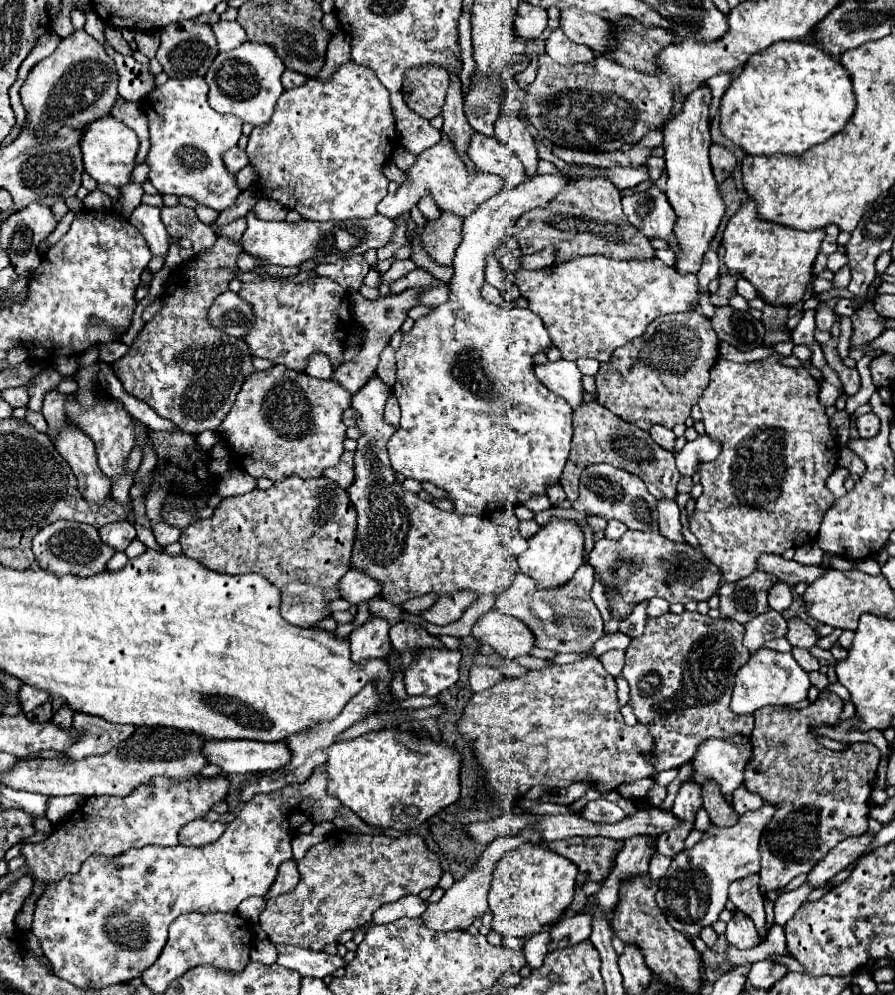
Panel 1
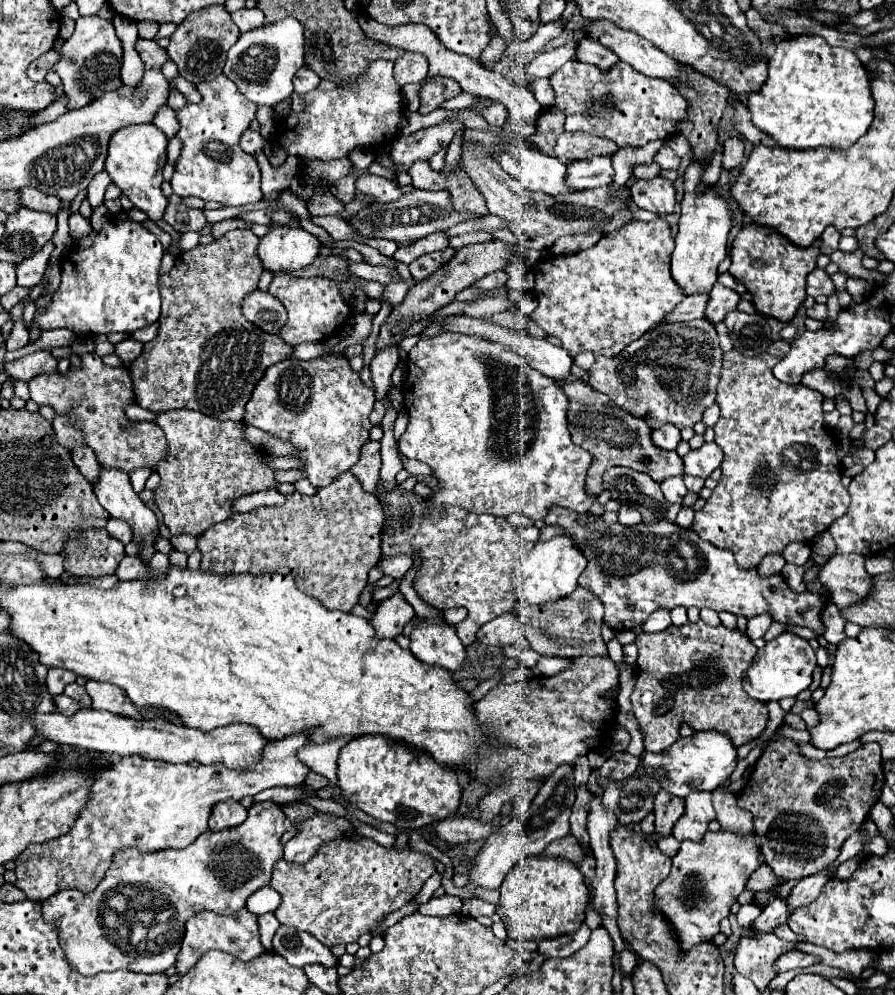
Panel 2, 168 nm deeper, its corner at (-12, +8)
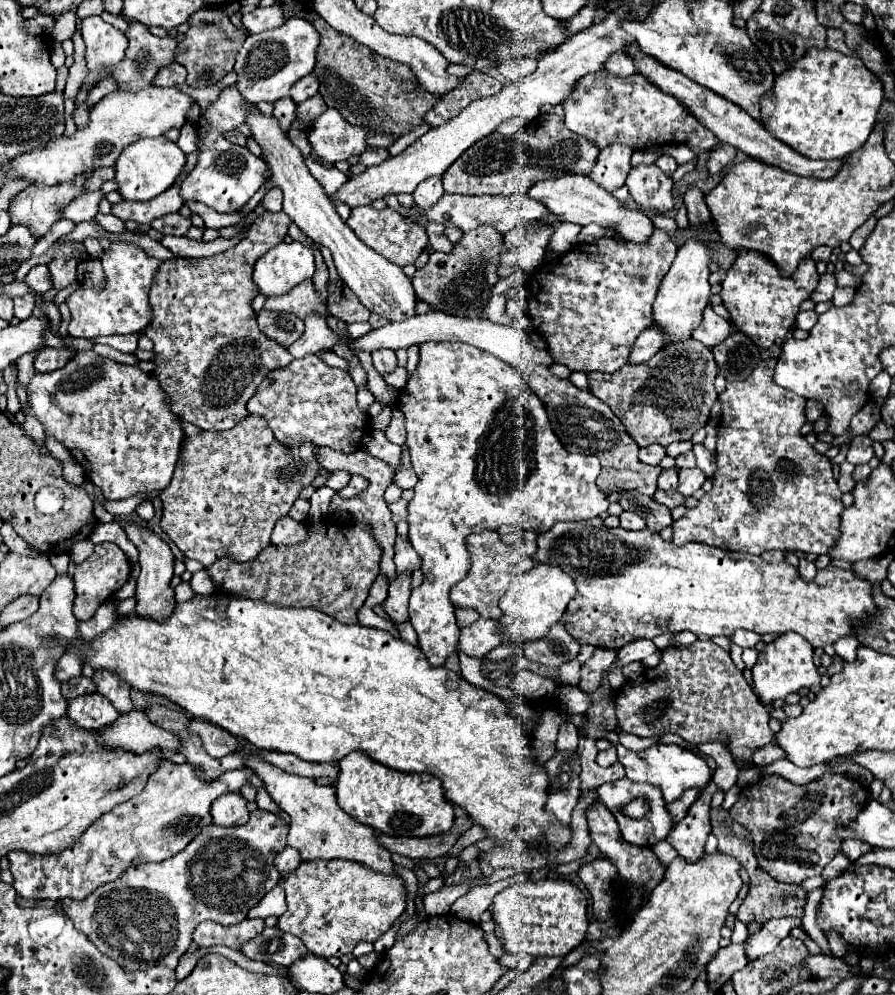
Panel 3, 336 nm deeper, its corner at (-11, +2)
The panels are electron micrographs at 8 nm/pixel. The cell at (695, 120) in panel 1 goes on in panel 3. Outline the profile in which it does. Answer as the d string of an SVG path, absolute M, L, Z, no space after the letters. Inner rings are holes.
M689 240L685 246L679 248L677 258L671 264L671 270L663 278L657 298L653 302L653 326L665 332L667 342L663 342L663 348L675 344L675 342L685 342L691 338L691 332L699 326L701 314L709 304L711 296L711 286L709 286L709 246L707 242L701 240Z

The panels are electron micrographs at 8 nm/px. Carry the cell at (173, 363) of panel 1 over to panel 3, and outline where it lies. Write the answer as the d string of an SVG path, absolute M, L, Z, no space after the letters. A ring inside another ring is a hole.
M265 212L247 228L237 246L209 258L195 258L191 262L183 258L169 260L163 262L155 272L149 292L153 320L145 330L145 336L155 342L155 376L171 400L171 410L181 420L191 422L201 430L231 430L235 424L247 418L247 400L255 394L263 378L271 370L283 368L293 360L287 348L269 340L259 330L255 322L255 312L251 308L251 300L257 296L255 284L251 280L253 266L269 248L283 242L289 224L291 218L287 214Z

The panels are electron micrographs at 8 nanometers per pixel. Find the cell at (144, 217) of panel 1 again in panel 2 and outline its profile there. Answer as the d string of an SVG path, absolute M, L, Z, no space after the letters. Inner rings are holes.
M132 124L114 132L108 144L106 156L106 172L112 182L126 194L136 208L148 214L152 222L160 222L164 218L164 208L168 206L166 196L160 190L162 184L162 166L166 164L166 134L154 124Z

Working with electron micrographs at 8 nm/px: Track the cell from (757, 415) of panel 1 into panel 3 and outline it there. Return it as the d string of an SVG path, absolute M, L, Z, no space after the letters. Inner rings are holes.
M775 358L761 361L747 380L727 384L725 392L719 396L723 418L717 432L717 470L713 476L713 488L693 510L687 510L683 518L671 524L671 542L679 546L687 542L703 542L723 550L739 550L757 556L765 550L801 550L819 556L827 554L831 546L835 546L841 534L841 490L833 480L831 462L817 454L799 434L805 424L807 402L775 384L773 374L776 364Z

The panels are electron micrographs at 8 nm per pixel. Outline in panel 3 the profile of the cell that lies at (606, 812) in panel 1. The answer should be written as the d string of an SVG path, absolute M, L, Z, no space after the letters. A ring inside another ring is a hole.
M621 778L617 782L605 782L603 786L599 786L597 792L599 792L599 800L615 816L621 828L621 836L631 844L653 846L655 842L665 840L665 836L673 828L673 822L671 822L671 816L667 814L667 804L663 802L661 790L651 784L635 784L627 778Z

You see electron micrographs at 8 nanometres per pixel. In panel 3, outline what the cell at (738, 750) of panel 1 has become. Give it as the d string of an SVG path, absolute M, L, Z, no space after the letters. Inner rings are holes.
M619 744L617 756L619 756L619 762L625 766L625 778L629 778L631 782L647 782L647 784L659 786L667 804L677 800L687 788L693 788L693 786L705 788L711 780L711 770L705 758L679 744L655 744L639 752L631 752Z

